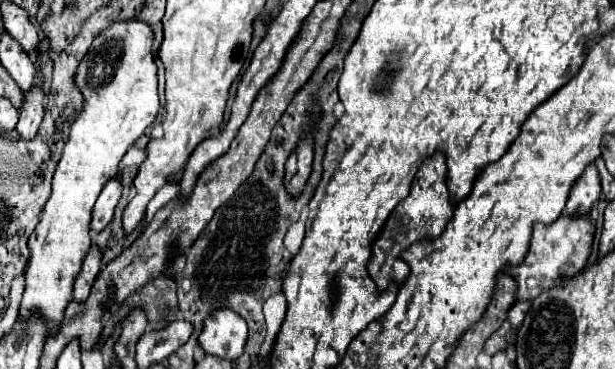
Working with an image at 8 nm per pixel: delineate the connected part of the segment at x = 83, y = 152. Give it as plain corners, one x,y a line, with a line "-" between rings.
137,19
117,21
97,33
91,49
77,67
75,83
83,93
83,107
69,127
69,141
53,175
53,193
29,239
31,259
27,263
27,285
19,309
21,317
29,317
31,309
37,309
47,321
47,333
59,329
63,311
71,301
73,281
91,247
89,221
91,229
99,233
113,219
115,205
121,199
121,181
115,177
119,173
119,161
155,121
159,111
157,65
149,23

